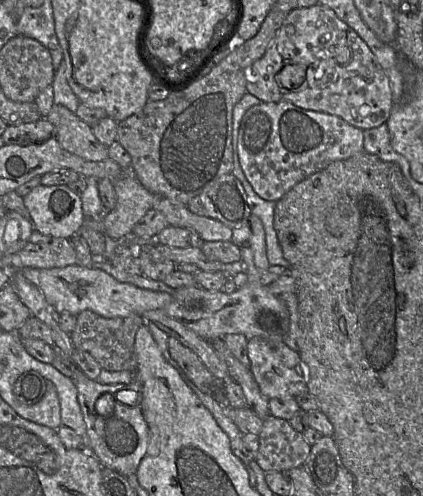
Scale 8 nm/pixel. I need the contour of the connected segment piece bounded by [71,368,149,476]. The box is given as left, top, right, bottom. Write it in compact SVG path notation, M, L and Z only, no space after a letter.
M79 368L75 370L74 376L71 379L77 389L78 402L86 424L89 452L99 460L102 467L110 468L123 476L135 473L142 458L147 453L147 446L149 444L149 427L142 414L141 399L138 393L136 405L127 406L116 401L114 398L117 392L130 390L130 388L125 388L126 384L100 384L89 379Z

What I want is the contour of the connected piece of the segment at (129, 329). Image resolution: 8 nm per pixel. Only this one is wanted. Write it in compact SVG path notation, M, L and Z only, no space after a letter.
M85 310L76 315L76 326L70 334L70 338L75 349L90 354L101 369L110 372L134 372L137 364L134 351L135 336L137 330L144 324L143 319L138 315L104 318L92 311Z

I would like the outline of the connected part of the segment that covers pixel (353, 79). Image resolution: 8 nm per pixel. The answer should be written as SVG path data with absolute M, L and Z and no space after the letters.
M319 3L289 12L264 55L251 66L246 89L262 102L290 102L302 109L339 116L362 130L386 124L395 106L390 79L372 50L334 10Z

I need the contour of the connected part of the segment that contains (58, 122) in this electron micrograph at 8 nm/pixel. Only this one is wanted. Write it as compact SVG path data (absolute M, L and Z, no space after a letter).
M53 104L49 114L44 118L54 125L56 139L68 152L90 161L102 161L109 158L108 147L99 142L92 132L91 126L65 106Z

